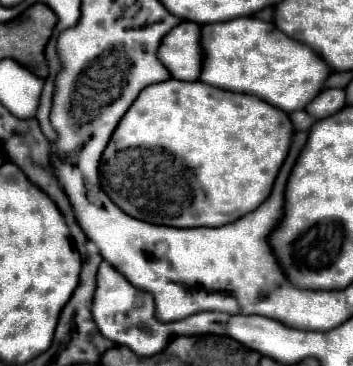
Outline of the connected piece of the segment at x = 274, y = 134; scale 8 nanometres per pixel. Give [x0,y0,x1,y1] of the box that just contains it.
[100,80,294,228]

